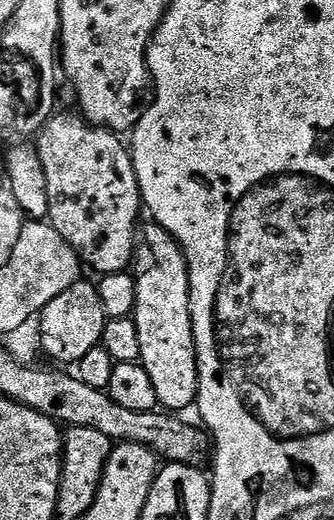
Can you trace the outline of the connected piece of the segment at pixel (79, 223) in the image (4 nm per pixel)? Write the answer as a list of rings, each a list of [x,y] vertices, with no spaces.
[[[80,112],[74,114],[54,113],[53,117],[41,127],[39,137],[36,139],[35,145],[39,156],[43,160],[43,170],[47,172],[47,200],[49,201],[49,217],[47,222],[53,226],[56,232],[74,249],[81,262],[86,267],[89,266],[97,273],[97,276],[106,274],[124,274],[130,269],[129,265],[133,262],[133,253],[137,250],[137,242],[139,246],[139,226],[137,230],[137,221],[140,220],[141,214],[143,218],[143,203],[141,200],[141,189],[139,188],[139,180],[135,176],[135,164],[133,163],[133,155],[130,147],[121,143],[121,138],[112,129],[106,128],[101,124],[94,124]]]

